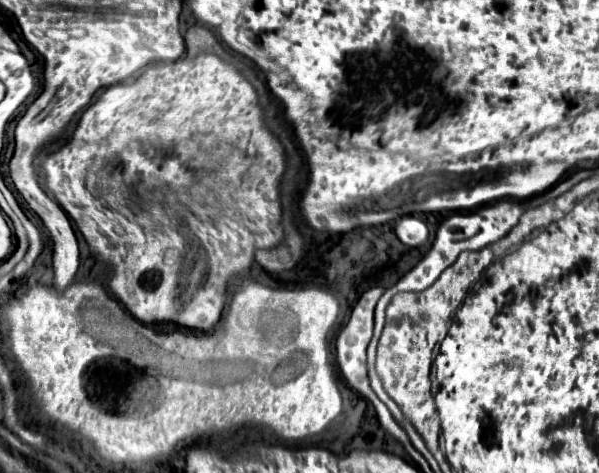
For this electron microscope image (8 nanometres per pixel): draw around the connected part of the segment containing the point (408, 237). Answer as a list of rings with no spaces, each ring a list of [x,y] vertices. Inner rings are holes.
[[[405,215],[405,217],[397,219],[397,223],[395,223],[395,235],[397,235],[397,239],[403,245],[419,247],[419,245],[423,245],[427,241],[429,231],[427,231],[427,225],[421,219],[417,219],[413,215]]]

